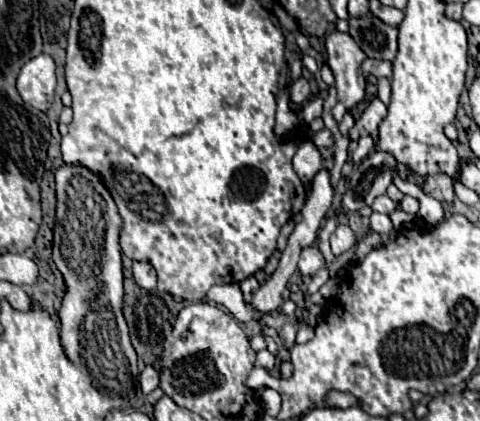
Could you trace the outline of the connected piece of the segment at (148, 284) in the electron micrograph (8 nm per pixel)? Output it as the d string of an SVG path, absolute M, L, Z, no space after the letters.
M134 262L134 280L146 290L156 288L156 270L150 262Z

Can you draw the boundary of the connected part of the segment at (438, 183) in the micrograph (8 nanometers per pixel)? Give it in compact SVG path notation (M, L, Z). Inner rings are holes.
M436 174L436 176L428 176L426 184L424 184L424 192L428 196L434 196L440 202L452 204L454 202L454 190L452 190L452 178L448 178L446 174Z

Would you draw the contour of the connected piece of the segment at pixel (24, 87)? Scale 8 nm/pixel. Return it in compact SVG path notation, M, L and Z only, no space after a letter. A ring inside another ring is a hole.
M42 52L40 56L28 60L18 74L16 88L26 104L46 112L54 100L54 88L56 88L54 58Z

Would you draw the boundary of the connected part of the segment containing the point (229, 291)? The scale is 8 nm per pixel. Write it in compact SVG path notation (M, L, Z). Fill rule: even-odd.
M238 283L214 285L210 288L207 298L224 304L240 322L248 322L252 316L246 310L246 304L242 302L242 292Z

